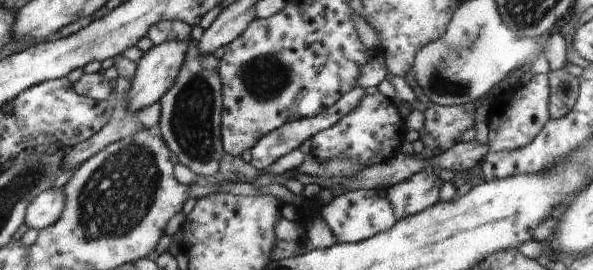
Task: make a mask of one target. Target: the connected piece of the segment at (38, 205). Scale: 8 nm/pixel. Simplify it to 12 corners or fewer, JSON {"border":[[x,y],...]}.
{"border":[[61,188],[31,198],[23,223],[39,231],[65,209]]}

